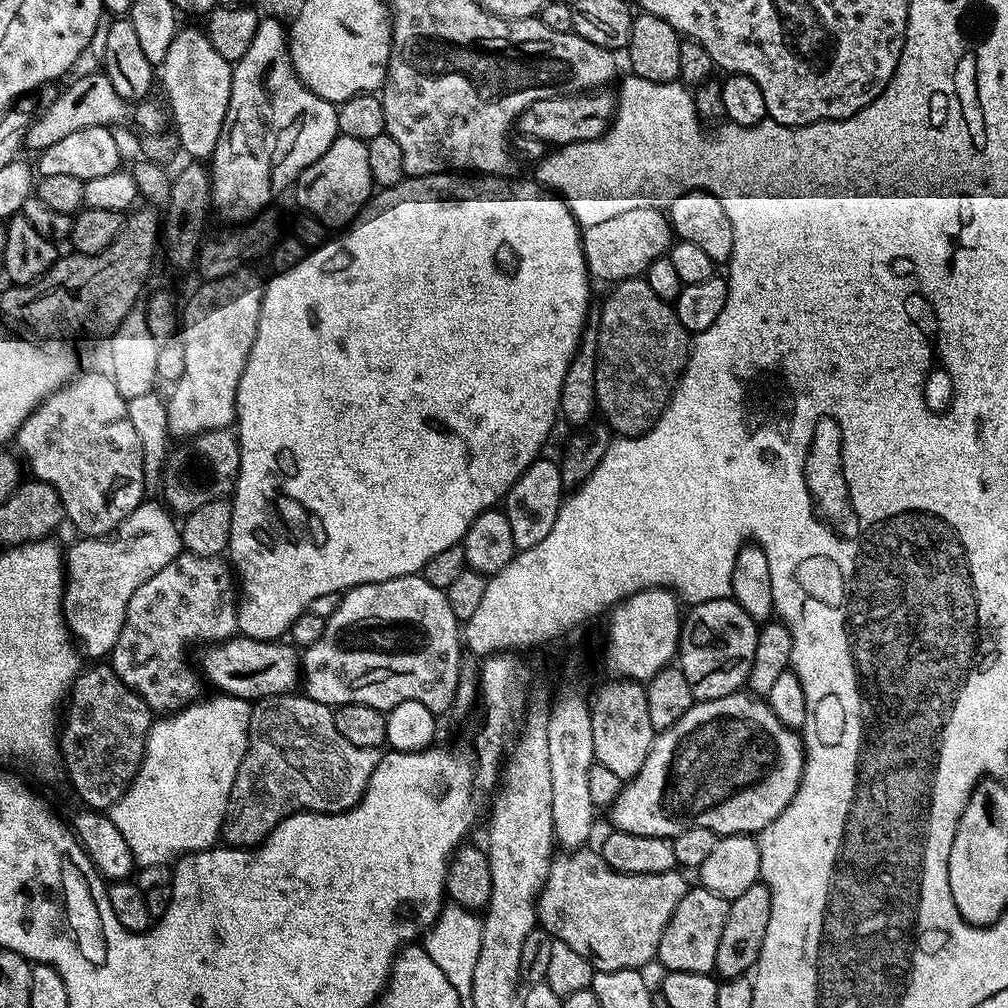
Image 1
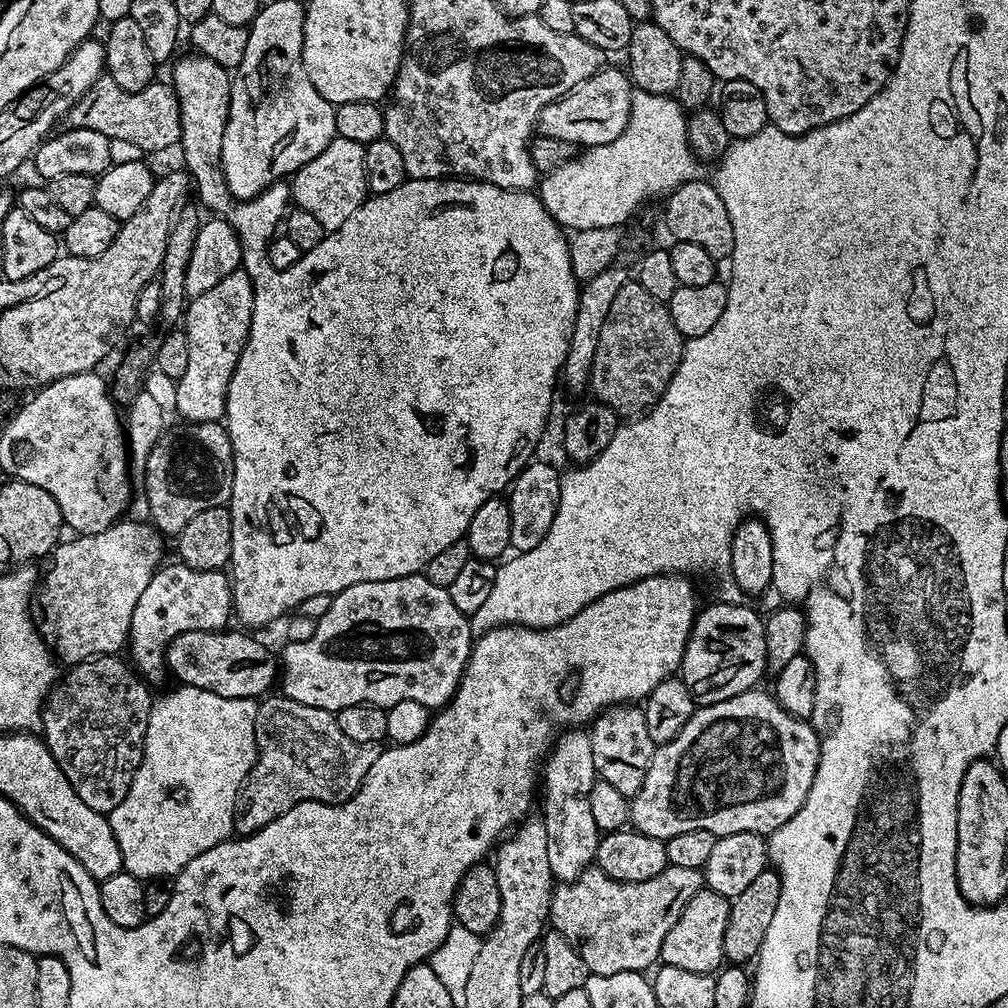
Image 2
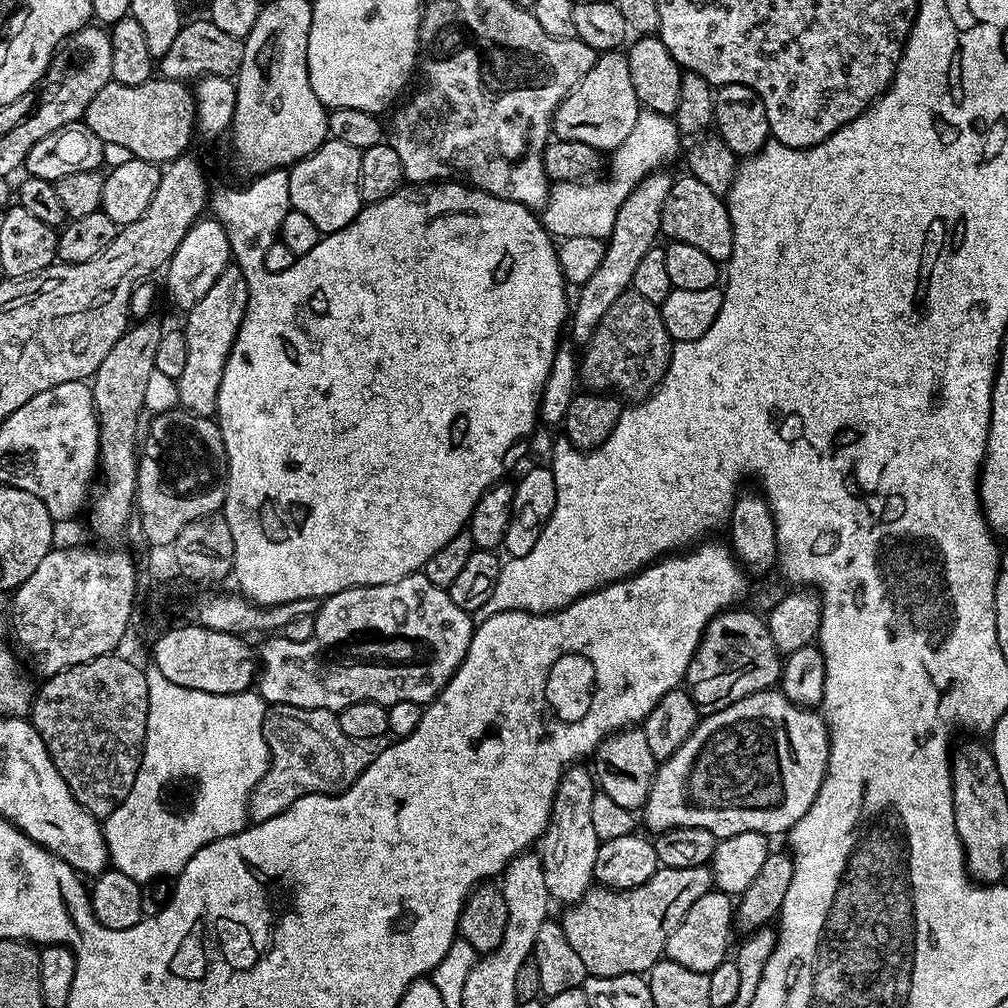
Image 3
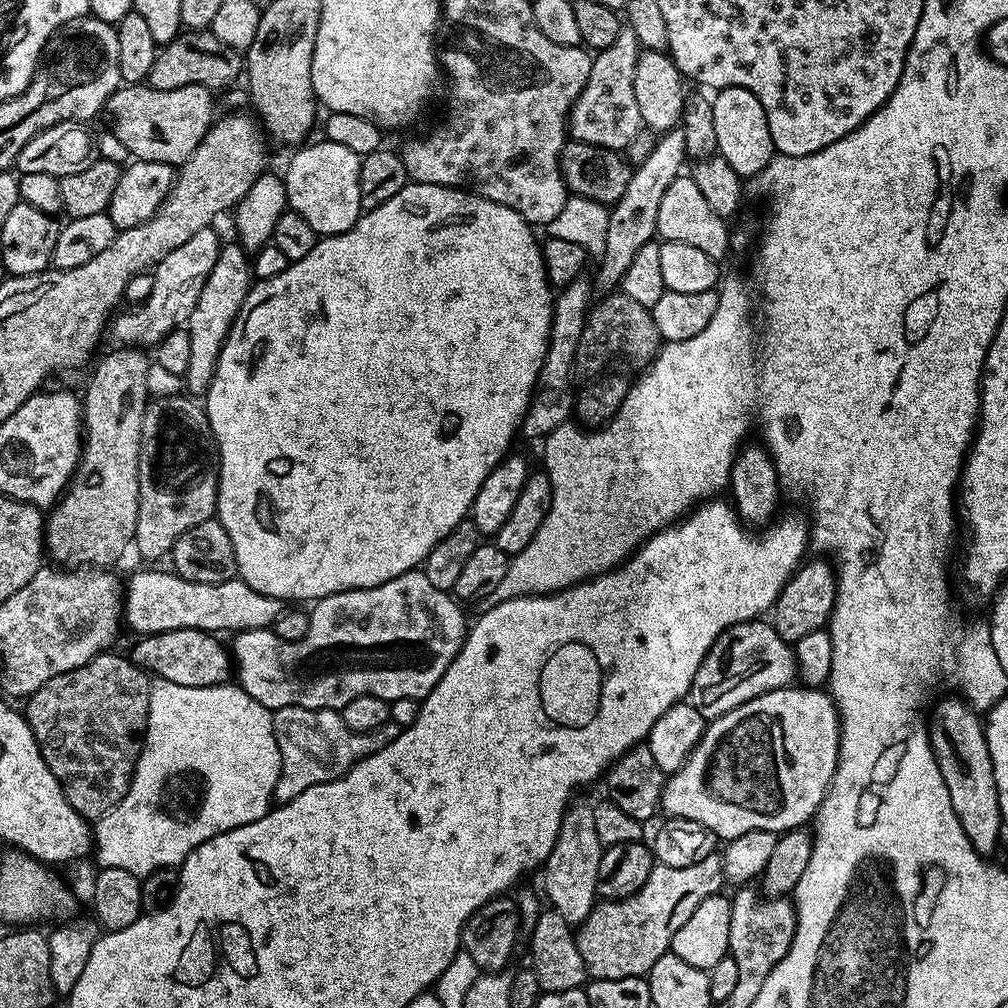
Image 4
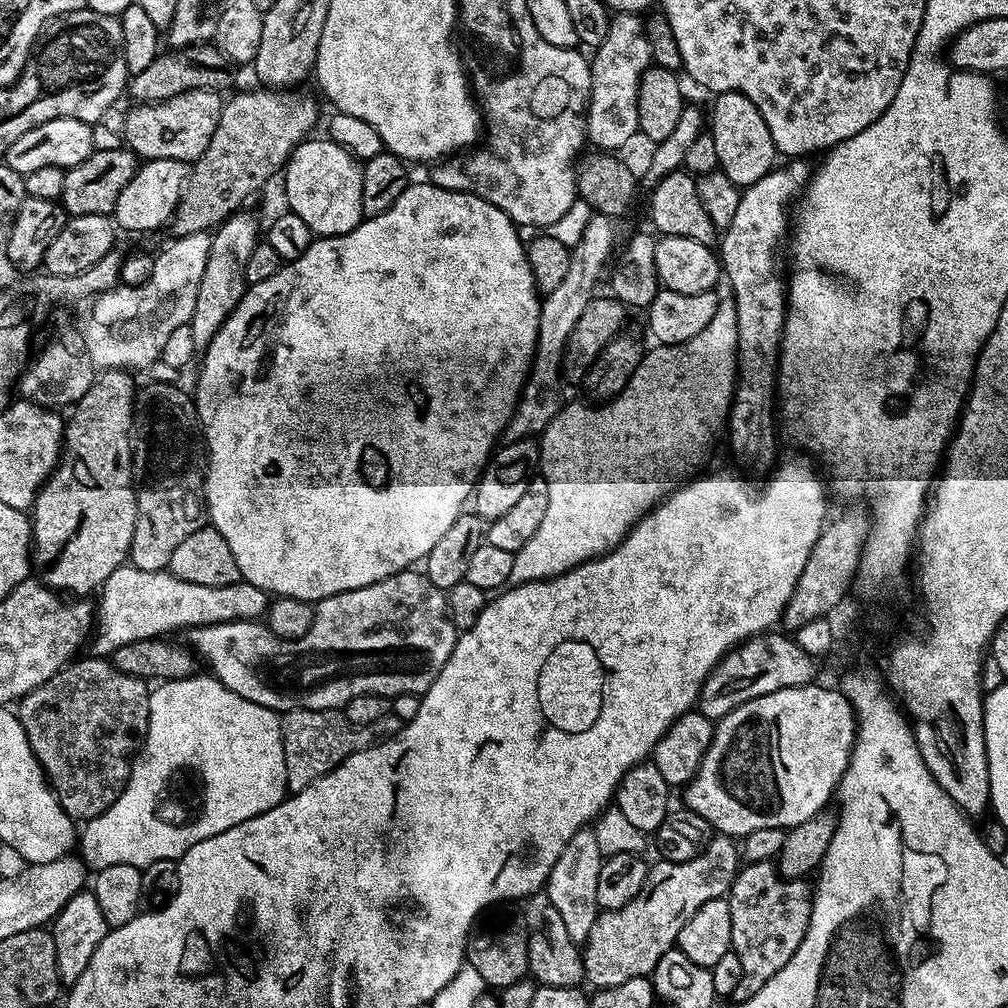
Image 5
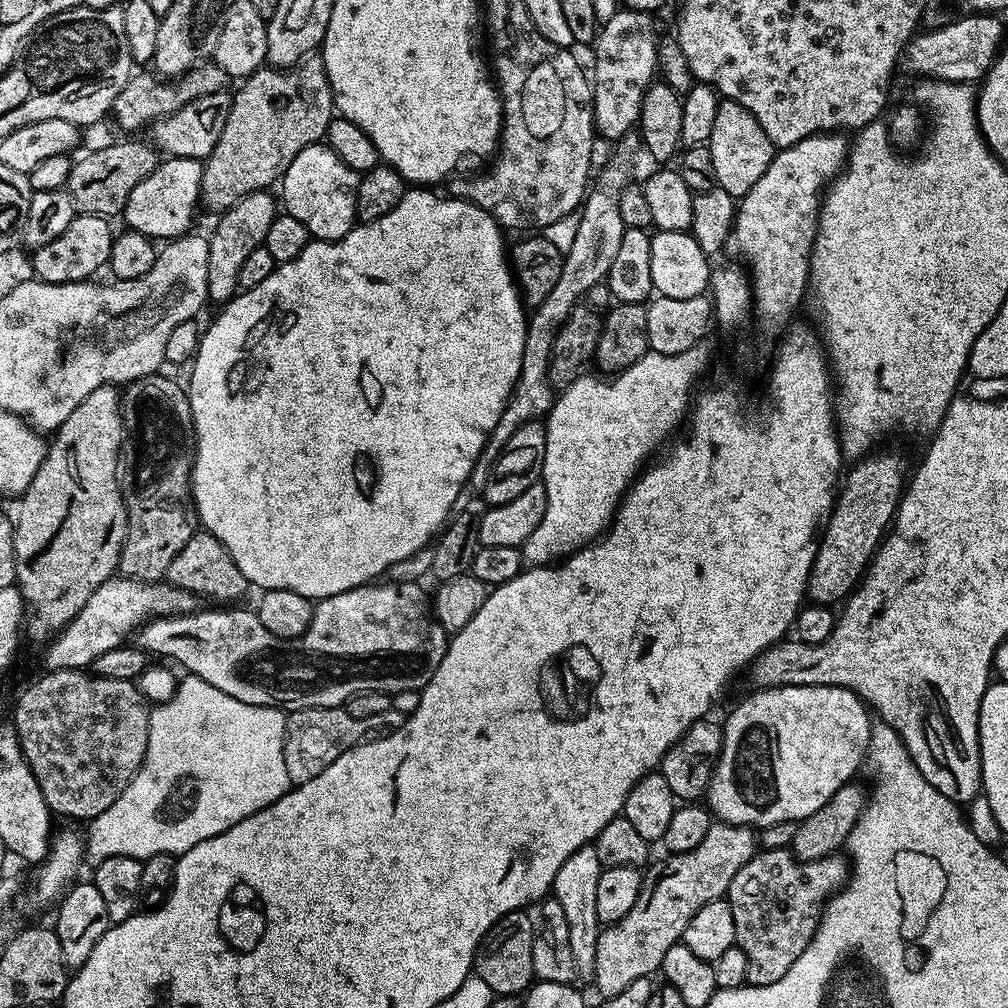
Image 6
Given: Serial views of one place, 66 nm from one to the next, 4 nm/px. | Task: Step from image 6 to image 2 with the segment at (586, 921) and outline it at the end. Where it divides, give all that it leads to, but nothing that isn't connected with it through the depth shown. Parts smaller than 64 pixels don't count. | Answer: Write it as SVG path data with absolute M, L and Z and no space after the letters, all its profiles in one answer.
M584 730L561 732L542 768L542 819L550 846L550 870L557 881L578 879L596 859L602 833L590 810L590 790L597 779L591 735Z

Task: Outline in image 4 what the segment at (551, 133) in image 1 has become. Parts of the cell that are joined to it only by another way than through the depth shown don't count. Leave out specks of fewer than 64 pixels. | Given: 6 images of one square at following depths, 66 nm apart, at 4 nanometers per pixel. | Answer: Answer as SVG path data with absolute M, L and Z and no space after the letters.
M624 26L613 44L599 49L592 56L590 78L586 78L586 86L572 103L572 111L568 114L571 139L598 147L624 150L642 132L638 101L634 98L634 66L638 66L641 51L634 30Z

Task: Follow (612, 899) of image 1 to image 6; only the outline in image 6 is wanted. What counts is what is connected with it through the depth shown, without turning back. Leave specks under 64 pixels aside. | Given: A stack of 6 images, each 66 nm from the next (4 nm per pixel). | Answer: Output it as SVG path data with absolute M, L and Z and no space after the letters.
M713 822L710 830L706 830L706 838L702 838L702 843L694 846L694 850L668 854L663 857L665 860L658 861L656 865L653 863L643 873L644 885L630 914L616 924L600 929L592 980L601 997L618 994L626 990L630 982L649 978L652 972L659 973L666 950L681 943L686 922L690 922L690 918L694 918L706 902L721 899L727 893L730 882L734 882L734 874L738 874L738 870L742 870L742 866L746 866L757 851L758 836L753 829L742 824Z

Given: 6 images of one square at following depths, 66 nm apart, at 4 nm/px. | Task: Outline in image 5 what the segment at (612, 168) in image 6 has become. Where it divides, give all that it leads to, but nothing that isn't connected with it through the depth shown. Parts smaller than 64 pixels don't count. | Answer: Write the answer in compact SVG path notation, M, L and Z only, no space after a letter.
M593 215L588 222L588 229L584 231L584 237L577 244L571 245L570 267L562 277L562 282L558 282L554 290L543 293L532 369L524 380L524 388L520 391L520 400L516 403L512 416L504 424L500 435L500 440L504 444L539 437L540 433L546 430L546 426L554 422L554 418L566 403L564 392L560 389L566 342L570 334L574 334L574 326L578 326L578 318L582 318L586 306L590 306L590 302L597 295L596 283L599 282L603 272L605 275L613 259L612 247L616 244L616 228L612 224L615 223L611 216Z

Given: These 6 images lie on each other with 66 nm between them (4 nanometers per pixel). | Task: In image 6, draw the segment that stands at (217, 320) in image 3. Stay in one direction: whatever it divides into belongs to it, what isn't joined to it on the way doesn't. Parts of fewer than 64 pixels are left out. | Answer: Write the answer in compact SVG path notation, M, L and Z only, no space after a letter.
M271 191L251 192L246 194L234 206L230 206L219 217L216 229L208 236L208 298L216 306L223 306L237 295L240 288L242 262L254 250L264 247L270 222L278 215L278 200Z

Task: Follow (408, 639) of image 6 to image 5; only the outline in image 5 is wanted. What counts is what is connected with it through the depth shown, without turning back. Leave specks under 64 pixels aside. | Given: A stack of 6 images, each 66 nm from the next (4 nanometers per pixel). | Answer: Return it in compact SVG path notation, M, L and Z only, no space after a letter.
M405 570L382 582L334 594L319 601L315 610L314 622L300 640L278 638L260 620L239 620L187 629L186 644L203 663L208 663L207 671L222 686L277 714L294 708L340 710L358 694L420 696L438 678L456 645L458 629L449 615L445 589L434 586L420 570Z

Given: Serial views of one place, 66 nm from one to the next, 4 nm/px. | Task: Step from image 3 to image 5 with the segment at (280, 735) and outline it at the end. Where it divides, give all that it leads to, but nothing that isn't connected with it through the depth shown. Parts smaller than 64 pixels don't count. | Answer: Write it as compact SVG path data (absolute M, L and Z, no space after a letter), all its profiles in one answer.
M294 708L283 713L280 729L286 758L288 792L301 792L303 788L310 786L310 782L322 778L346 758L350 758L350 754L361 752L372 744L387 740L389 736L397 736L403 730L405 723L402 718L389 714L378 722L370 722L370 726L357 728L340 710Z

